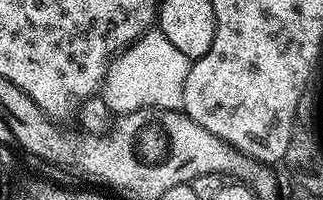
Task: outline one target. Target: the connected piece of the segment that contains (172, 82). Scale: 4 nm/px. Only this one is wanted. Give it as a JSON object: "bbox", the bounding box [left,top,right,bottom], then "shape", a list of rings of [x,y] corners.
{"bbox":[99,28,191,115],"shape":[[[150,28],[138,41],[110,60],[99,95],[113,115],[134,113],[140,109],[180,110],[183,83],[189,74],[190,64],[191,58],[176,49],[160,29]]]}

